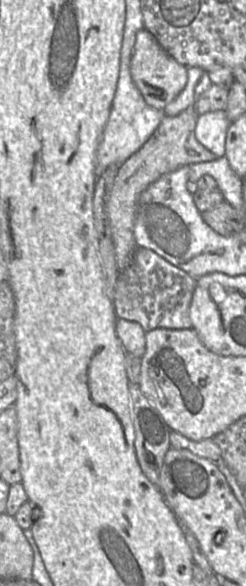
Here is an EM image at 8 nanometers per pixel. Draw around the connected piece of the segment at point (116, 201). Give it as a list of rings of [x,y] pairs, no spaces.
[[[195,105],[185,109],[176,116],[165,115],[145,144],[120,165],[107,202],[107,216],[119,272],[125,270],[130,265],[137,249],[134,238],[134,220],[136,204],[140,194],[150,184],[166,173],[172,172],[184,165],[209,162],[217,158],[196,138],[195,127],[197,117],[198,113]]]

